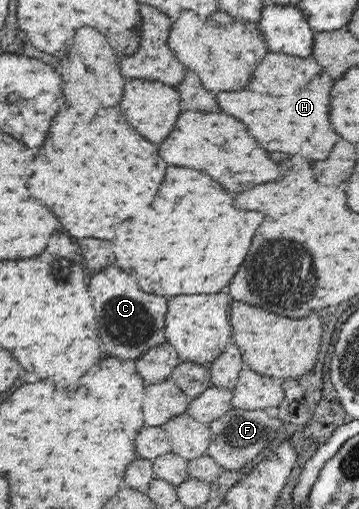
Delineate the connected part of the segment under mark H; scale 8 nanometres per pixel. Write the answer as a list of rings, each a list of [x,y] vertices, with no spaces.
[[[267,53],[255,70],[253,80],[241,92],[219,92],[217,102],[223,112],[233,114],[241,122],[247,124],[249,132],[257,138],[259,146],[269,152],[285,152],[285,154],[303,154],[309,160],[325,160],[333,146],[341,140],[329,122],[329,98],[331,98],[333,80],[327,71],[311,56],[296,57],[285,53]]]

